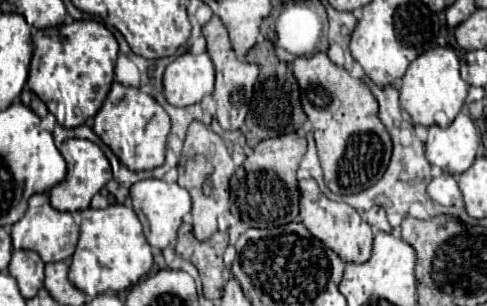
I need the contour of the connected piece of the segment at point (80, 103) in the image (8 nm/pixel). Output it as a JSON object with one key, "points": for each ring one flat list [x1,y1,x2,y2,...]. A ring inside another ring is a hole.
{"points":[[77,20,55,28,37,30,29,66,29,88,47,104,63,128,81,126,101,108,111,84,119,46,111,30,95,20]]}

